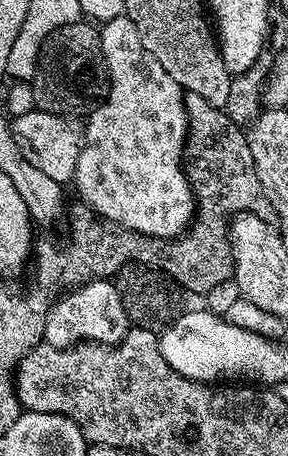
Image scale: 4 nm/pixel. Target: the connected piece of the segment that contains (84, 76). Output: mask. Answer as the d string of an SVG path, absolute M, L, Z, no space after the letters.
M79 21L56 29L42 44L38 71L32 80L37 110L82 117L106 97L108 72L102 56L102 36L90 21Z

